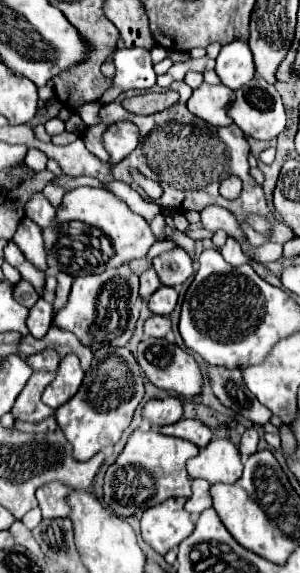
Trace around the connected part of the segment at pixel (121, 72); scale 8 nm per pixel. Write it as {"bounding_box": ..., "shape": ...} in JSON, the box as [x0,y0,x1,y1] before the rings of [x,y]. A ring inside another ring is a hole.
{"bounding_box":[100,49,155,104],"shape":[[[115,49],[113,53],[116,74],[112,86],[100,99],[102,104],[114,101],[123,91],[130,89],[151,89],[155,85],[155,71],[147,49]]]}

